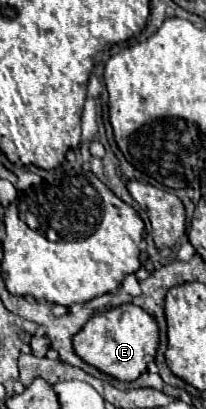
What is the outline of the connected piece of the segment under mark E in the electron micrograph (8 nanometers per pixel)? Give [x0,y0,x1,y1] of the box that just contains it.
[73,303,159,381]

